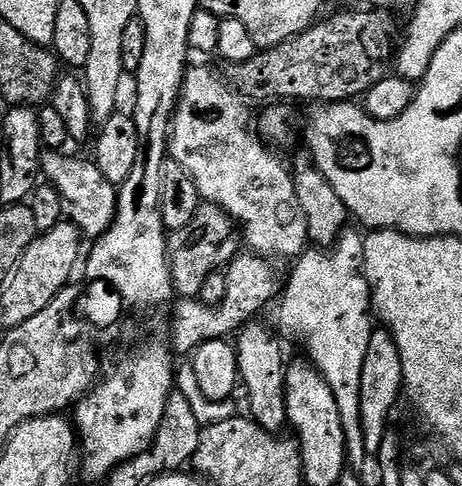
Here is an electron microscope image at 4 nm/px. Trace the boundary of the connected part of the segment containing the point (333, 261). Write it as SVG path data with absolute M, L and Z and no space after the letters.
M337 246L331 253L324 249L308 249L295 260L293 267L296 268L293 269L289 279L287 276L282 287L284 304L280 307L280 323L294 338L304 342L308 349L307 358L320 372L326 385L330 385L330 393L334 393L334 401L338 404L338 417L342 417L347 466L360 469L356 467L362 466L370 459L366 441L362 437L362 364L366 362L366 348L370 345L370 337L374 330L372 290L364 272L363 246L339 247Z

